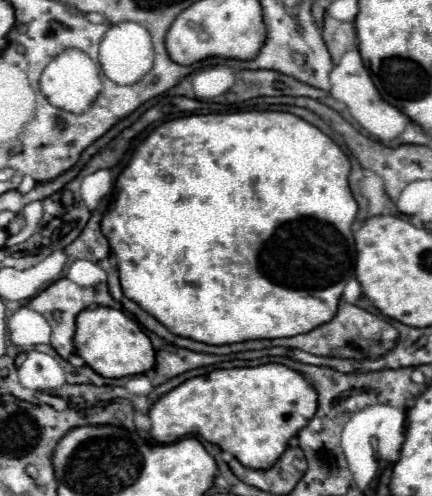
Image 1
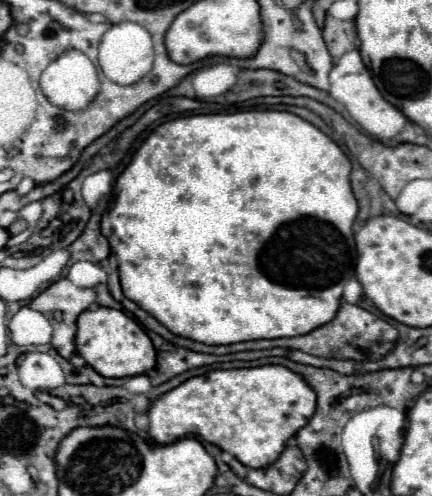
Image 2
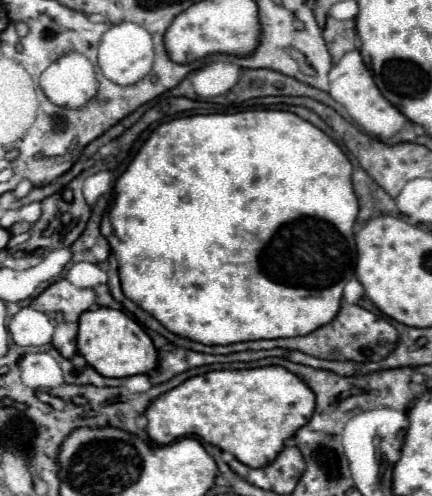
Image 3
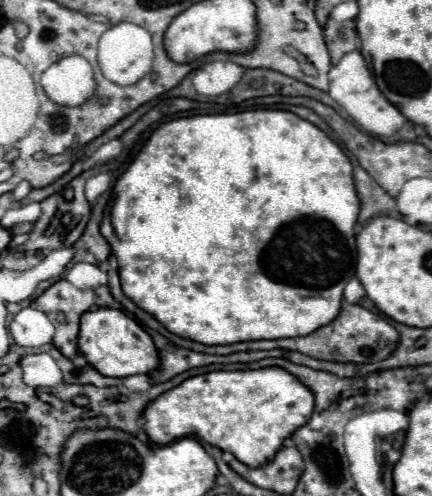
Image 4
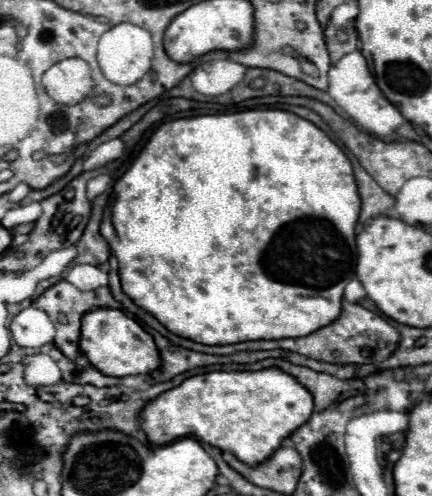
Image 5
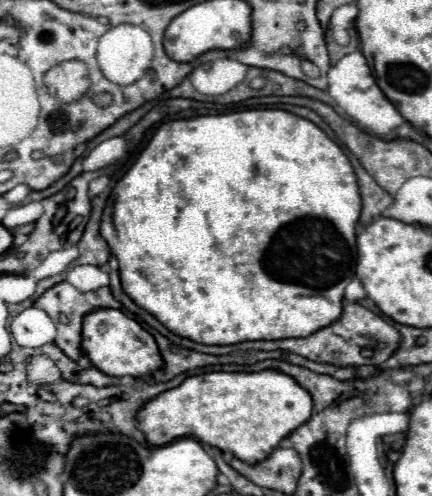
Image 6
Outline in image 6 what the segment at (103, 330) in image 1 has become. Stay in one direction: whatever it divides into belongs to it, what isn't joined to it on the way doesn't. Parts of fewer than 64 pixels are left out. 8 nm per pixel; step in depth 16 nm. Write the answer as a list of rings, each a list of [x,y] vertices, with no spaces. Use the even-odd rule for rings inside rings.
[[[100,308],[84,318],[82,348],[92,364],[108,376],[146,376],[162,368],[160,350],[150,332],[146,332],[134,318],[128,318],[122,310]]]

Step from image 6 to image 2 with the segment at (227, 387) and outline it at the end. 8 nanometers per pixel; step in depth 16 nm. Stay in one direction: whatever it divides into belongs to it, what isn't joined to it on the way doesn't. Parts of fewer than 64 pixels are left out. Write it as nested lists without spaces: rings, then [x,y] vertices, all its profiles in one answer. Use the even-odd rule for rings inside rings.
[[[284,366],[212,370],[156,398],[148,408],[148,434],[158,444],[198,436],[230,452],[248,468],[266,468],[284,450],[286,440],[308,424],[314,408],[314,390]]]

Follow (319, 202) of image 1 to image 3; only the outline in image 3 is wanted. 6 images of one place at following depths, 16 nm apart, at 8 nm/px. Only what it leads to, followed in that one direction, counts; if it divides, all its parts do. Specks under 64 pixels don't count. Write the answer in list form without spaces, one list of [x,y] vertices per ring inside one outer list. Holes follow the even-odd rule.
[[[246,110],[236,114],[184,116],[160,124],[144,142],[128,170],[114,184],[114,202],[102,218],[102,236],[108,240],[116,260],[124,294],[164,324],[172,334],[202,344],[234,344],[246,340],[272,340],[306,336],[316,328],[332,322],[340,310],[342,290],[354,278],[356,244],[354,228],[358,216],[358,198],[352,186],[352,164],[348,156],[320,128],[284,110]]]

